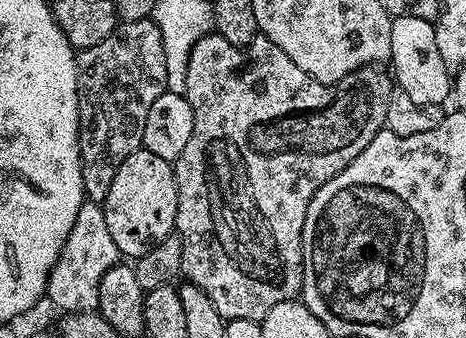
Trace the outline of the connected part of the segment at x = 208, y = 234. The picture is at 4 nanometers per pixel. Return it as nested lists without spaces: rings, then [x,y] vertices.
[[[211,31],[205,37],[201,37],[192,47],[192,55],[188,55],[188,67],[186,68],[186,92],[184,96],[192,107],[192,136],[188,138],[188,144],[184,151],[172,163],[174,166],[174,178],[176,179],[176,191],[178,192],[178,206],[176,207],[176,219],[174,228],[178,238],[182,241],[182,273],[189,284],[200,287],[216,311],[225,317],[227,321],[232,319],[252,319],[261,321],[276,307],[276,303],[295,300],[302,291],[302,232],[304,231],[304,215],[308,215],[308,203],[316,195],[320,187],[328,179],[340,175],[368,143],[385,126],[388,115],[388,99],[392,88],[392,77],[382,67],[363,65],[361,69],[353,69],[344,79],[340,79],[331,85],[325,85],[300,71],[276,43],[272,43],[264,36],[257,36],[249,45],[233,45],[228,43],[216,31]]]

